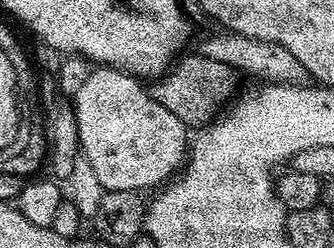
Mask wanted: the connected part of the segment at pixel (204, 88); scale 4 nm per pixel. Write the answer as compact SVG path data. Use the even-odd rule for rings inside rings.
M186 53L178 57L171 68L151 84L150 92L156 102L162 104L166 111L173 112L188 128L200 129L221 110L222 101L226 98L229 100L235 94L236 78L237 72L226 63L197 53Z

